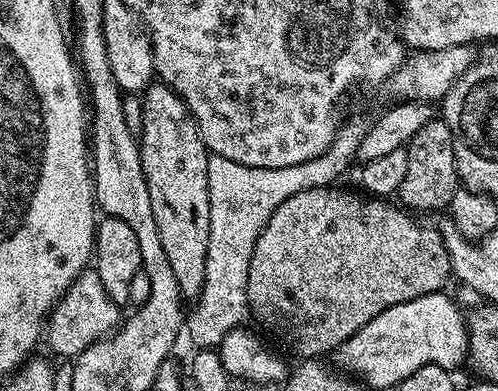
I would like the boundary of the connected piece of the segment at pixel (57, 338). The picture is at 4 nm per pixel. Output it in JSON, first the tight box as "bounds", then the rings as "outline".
{"bounds":[45,268,121,360],"outline":[[[88,268],[76,276],[71,287],[59,297],[59,301],[51,309],[45,319],[45,346],[55,354],[60,354],[63,360],[74,359],[89,344],[99,338],[105,338],[118,327],[121,321],[120,303],[109,300],[105,288],[101,288],[101,280],[93,268]]]}

